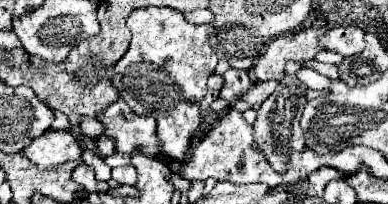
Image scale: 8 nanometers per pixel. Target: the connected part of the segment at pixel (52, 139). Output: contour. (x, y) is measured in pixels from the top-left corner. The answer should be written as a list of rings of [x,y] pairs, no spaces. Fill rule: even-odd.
[[[46,131],[22,151],[36,167],[50,169],[82,155],[82,147],[68,131]]]

